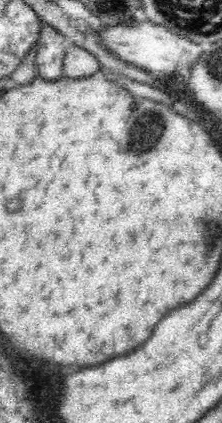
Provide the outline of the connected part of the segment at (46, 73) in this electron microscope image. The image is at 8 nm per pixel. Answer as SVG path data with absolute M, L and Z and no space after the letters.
M43 19L40 24L42 24L42 30L37 41L37 76L44 80L55 81L64 75L65 43L52 25L43 22Z

